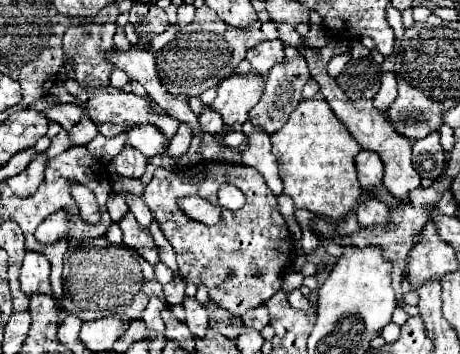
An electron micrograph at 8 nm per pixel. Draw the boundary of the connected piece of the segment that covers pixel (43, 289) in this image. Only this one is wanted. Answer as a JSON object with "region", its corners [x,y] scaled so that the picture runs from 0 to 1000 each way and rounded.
{"region":[[[59,709],[50,754],[46,754],[46,822],[67,839],[67,828],[98,828],[115,833],[111,799],[107,799],[107,737],[93,715]]]}

